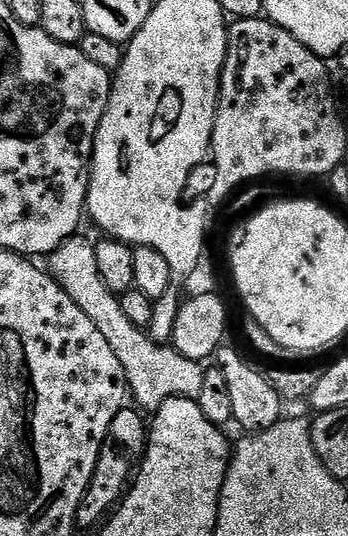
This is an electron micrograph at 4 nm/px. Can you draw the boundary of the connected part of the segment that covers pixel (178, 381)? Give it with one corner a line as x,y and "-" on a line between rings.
83,235
69,238
46,258
45,265
65,295
69,295
69,299
73,299
73,303
77,303
77,307
89,315
89,320
109,343
113,355
117,355
121,367
125,367
130,396
140,410
154,411
161,407
161,403
174,397
197,399
201,395
204,366
193,359
185,359
185,355
181,355
174,347
159,346
151,339
150,332
129,323
125,311
121,311
119,297
109,291
109,287
105,287
105,279
101,279
97,251
90,240
87,242

